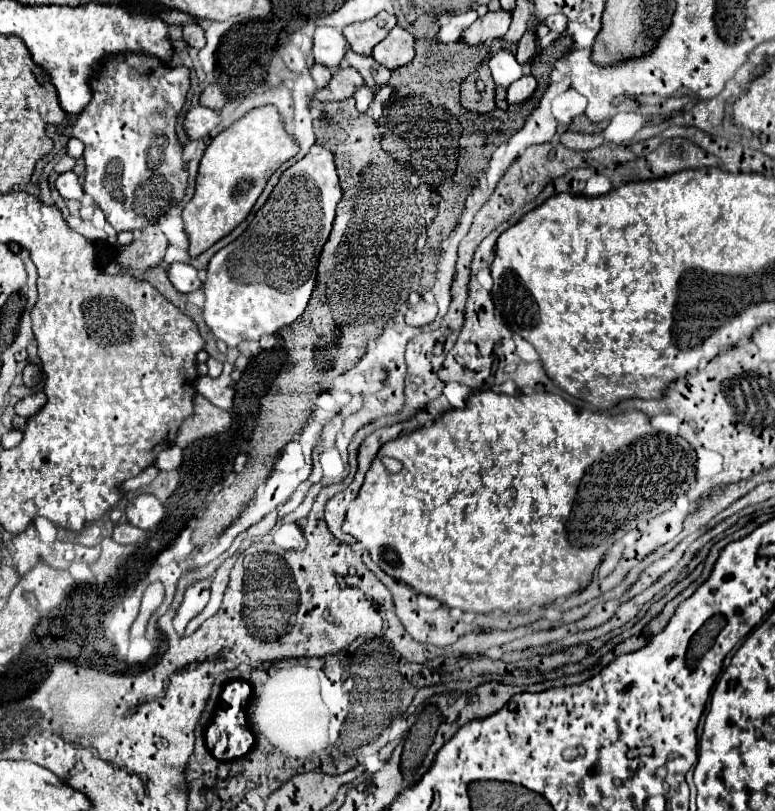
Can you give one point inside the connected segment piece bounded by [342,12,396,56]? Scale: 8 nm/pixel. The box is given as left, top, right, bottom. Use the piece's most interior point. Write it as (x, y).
(362, 37)

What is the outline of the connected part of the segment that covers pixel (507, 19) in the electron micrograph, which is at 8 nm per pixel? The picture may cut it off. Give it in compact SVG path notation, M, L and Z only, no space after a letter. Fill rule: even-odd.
M498 10L498 12L488 12L486 16L478 18L468 30L464 30L462 40L468 42L470 46L474 44L492 44L492 40L502 38L508 32L508 26L512 22L512 12Z

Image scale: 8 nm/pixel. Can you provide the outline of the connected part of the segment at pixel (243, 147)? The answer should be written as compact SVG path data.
M272 104L250 110L230 128L222 130L202 156L196 194L182 212L184 230L190 236L190 256L202 254L222 236L230 234L248 216L268 178L296 154L298 142L284 130L278 108Z

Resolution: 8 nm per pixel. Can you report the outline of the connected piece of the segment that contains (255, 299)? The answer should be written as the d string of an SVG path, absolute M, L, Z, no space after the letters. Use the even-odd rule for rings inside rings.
M304 156L280 176L280 182L244 234L218 250L206 268L206 282L202 284L206 294L204 322L216 338L224 340L228 346L238 346L242 340L260 340L264 334L274 334L282 326L292 324L304 312L316 286L318 258L330 236L338 200L340 182L332 156ZM304 230L314 230L314 238L308 238Z

